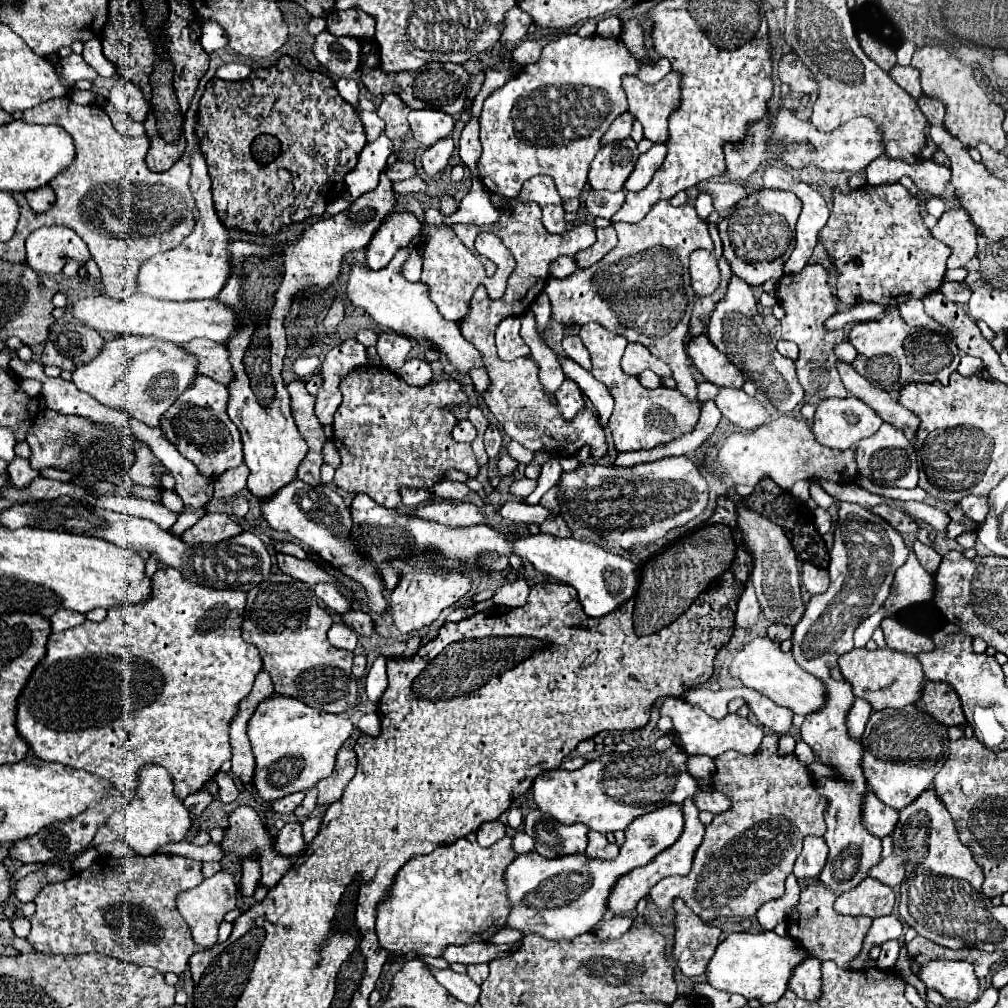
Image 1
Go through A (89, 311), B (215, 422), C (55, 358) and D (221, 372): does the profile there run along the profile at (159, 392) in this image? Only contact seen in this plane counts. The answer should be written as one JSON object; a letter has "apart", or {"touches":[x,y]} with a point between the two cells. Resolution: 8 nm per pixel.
{"A":{"touches":[145,336]},"B":{"touches":[176,399]},"C":{"touches":[94,358]},"D":{"touches":[193,356]}}

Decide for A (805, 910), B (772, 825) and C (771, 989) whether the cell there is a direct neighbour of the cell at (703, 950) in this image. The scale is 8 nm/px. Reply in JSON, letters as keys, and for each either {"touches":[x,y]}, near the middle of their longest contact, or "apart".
{"A":"apart","B":{"touches":[689,908]},"C":{"touches":[709,957]}}

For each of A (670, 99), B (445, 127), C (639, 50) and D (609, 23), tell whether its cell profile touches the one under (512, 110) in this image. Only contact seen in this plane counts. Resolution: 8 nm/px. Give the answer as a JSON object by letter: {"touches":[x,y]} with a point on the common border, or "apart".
{"A":{"touches":[624,90]},"B":"apart","C":{"touches":[627,47]},"D":{"touches":[607,37]}}

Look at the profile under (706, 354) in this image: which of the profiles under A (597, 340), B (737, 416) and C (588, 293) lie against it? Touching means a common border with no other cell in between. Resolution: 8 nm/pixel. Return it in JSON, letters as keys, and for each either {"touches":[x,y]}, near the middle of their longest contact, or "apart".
{"A":"apart","B":{"touches":[730,387]},"C":{"touches":[686,352]}}

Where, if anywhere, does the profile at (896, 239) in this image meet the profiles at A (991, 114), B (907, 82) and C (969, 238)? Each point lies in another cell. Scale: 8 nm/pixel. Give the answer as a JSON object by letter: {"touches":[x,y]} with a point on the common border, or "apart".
{"A":"apart","B":"apart","C":{"touches":[945,244]}}

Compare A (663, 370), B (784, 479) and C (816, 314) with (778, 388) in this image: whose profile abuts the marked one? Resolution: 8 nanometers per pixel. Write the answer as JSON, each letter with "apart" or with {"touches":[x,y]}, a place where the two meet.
{"A":"apart","B":{"touches":[787,413]},"C":{"touches":[798,380]}}

